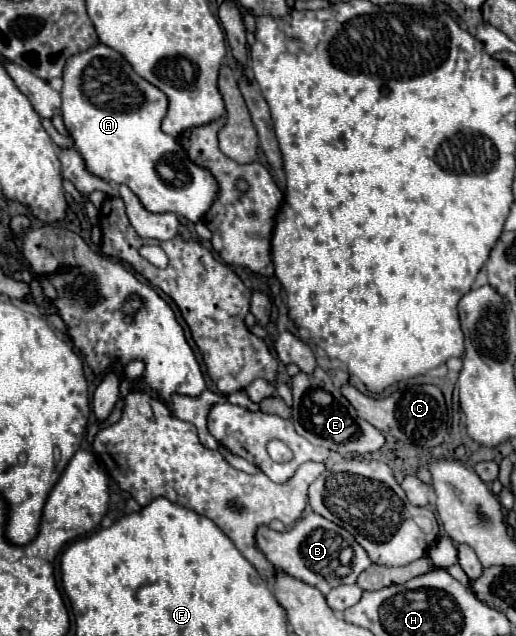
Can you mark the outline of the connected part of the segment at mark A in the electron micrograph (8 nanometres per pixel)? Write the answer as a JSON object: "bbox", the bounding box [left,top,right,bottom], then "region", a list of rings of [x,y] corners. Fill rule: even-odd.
{"bbox":[62,43,218,223],"region":[[[102,43],[70,57],[70,61],[66,61],[62,79],[64,125],[70,131],[70,137],[74,139],[78,151],[82,153],[86,167],[104,181],[128,185],[138,195],[142,205],[152,213],[170,211],[182,215],[192,223],[200,221],[218,197],[218,181],[208,169],[190,161],[178,139],[162,133],[160,125],[168,111],[168,97],[158,87],[142,79],[118,51]]]}

